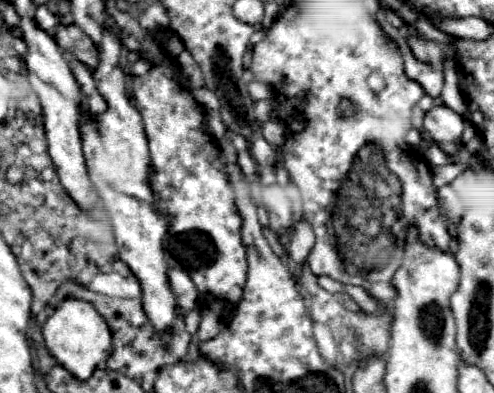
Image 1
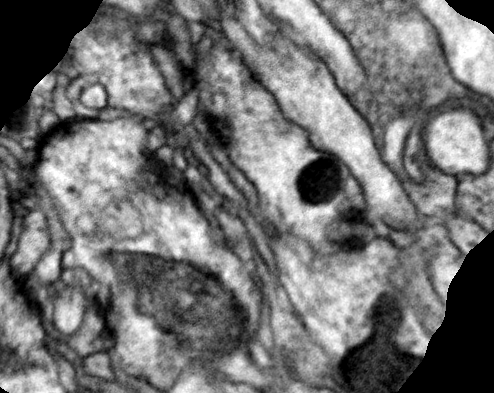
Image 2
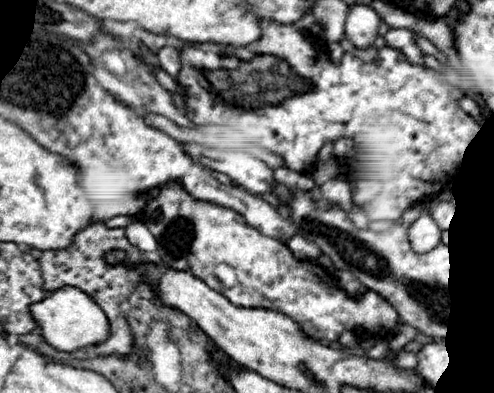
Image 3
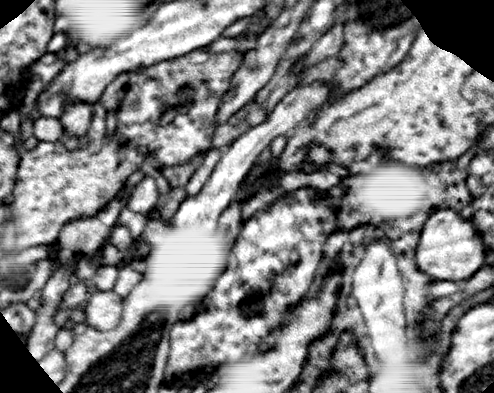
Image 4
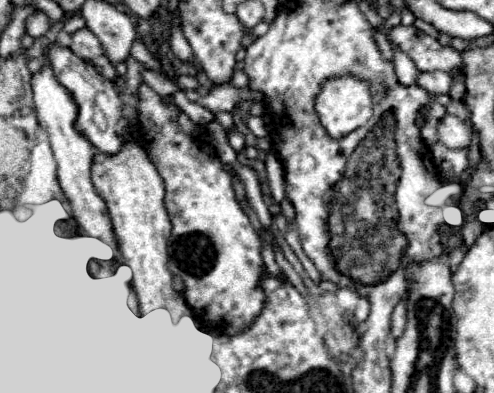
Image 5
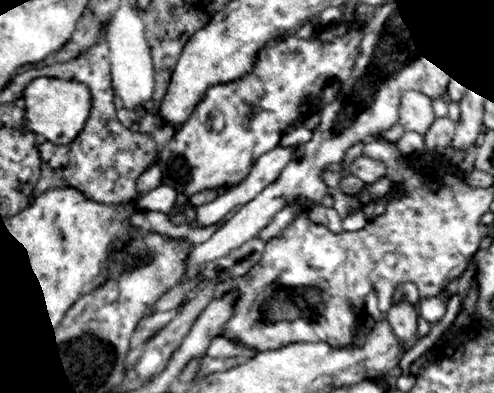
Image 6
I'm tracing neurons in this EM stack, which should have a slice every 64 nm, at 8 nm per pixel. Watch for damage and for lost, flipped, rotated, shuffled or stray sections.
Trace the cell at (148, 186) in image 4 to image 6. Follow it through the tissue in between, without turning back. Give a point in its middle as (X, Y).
(343, 205)

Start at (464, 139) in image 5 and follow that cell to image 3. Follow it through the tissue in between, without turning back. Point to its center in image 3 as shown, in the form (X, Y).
(361, 22)

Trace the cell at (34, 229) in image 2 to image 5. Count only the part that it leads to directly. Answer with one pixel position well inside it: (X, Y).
(427, 55)

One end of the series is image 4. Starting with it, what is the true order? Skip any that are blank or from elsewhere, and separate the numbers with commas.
4, 6, 3, 1, 2, 5

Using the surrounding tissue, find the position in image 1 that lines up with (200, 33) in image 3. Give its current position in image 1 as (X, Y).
(402, 272)

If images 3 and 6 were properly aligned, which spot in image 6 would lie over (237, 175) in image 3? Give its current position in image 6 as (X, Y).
(241, 219)

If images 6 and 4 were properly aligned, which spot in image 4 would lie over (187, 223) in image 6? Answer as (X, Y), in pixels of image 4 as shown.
(297, 153)

